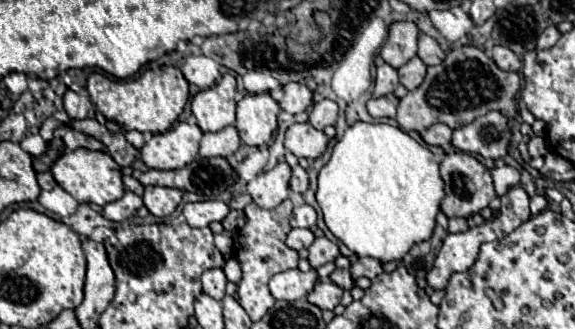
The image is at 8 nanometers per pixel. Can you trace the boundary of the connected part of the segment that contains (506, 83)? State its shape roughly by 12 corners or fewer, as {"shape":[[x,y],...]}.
{"shape":[[464,45],[398,103],[398,127],[514,123],[520,77]]}

